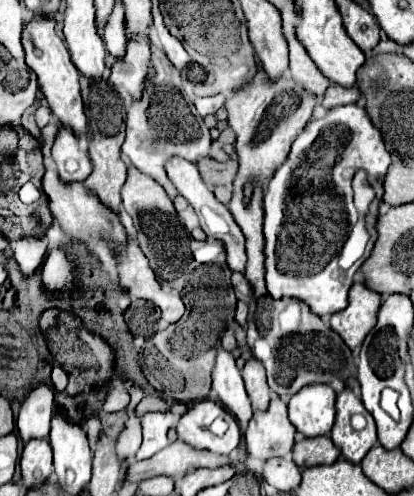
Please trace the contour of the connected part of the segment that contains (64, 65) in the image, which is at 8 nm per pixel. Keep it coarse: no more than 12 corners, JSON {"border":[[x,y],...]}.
{"border":[[54,19],[24,27],[26,63],[52,113],[84,139],[78,71]]}

